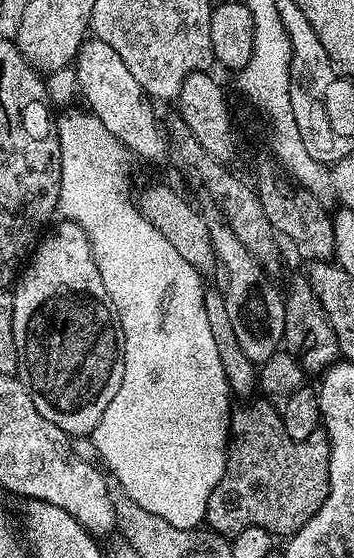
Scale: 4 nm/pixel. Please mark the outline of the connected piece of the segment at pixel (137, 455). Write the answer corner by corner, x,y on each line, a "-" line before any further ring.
74,110
63,111
66,113
64,113
63,116
59,115
56,120
58,137
60,138
60,154
62,155
62,173
60,174
60,198
58,199
58,206
61,215
65,217
65,219
71,220
74,224
79,224
84,230
84,234
88,234
88,242
92,246
92,255
96,262
96,270
100,270
100,278
104,282
104,290
108,290
108,298
112,298
114,309
118,311
118,323
122,326
122,349
124,350
124,378
120,382
120,390
116,390
116,398
112,398
112,402
108,402
108,410
104,410
100,422
94,427
92,439
98,451
101,463
108,469
109,475
115,476
118,479
122,489
132,498
132,502
136,502
144,510
148,510
148,514
156,514
160,518
164,518
164,522
172,522
172,526
176,526
177,528
197,528
205,521
208,498
224,474
224,466
226,465
226,445
230,442
230,414
232,411
232,403
230,404
230,400
232,401
230,384
226,381
224,366
220,362
220,353
216,350
216,338
212,338
212,329
208,326
208,310
204,308
204,298
207,293
207,289
205,287
202,288
204,277
201,272
194,269
192,265
182,257
180,250
176,250
176,246
172,246
172,242
170,242
160,230
156,230
156,226
152,226
152,222
150,222
148,218
144,218
144,214
138,209
137,203
132,199
132,192
130,196
130,160
132,161
130,149
125,148
118,139
110,134
100,122
100,118
96,118
93,112
89,110
81,110
82,112
70,111

